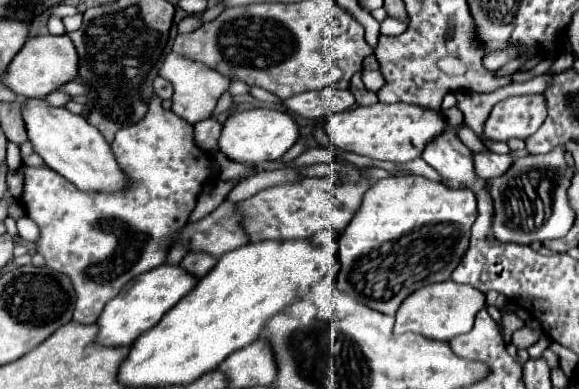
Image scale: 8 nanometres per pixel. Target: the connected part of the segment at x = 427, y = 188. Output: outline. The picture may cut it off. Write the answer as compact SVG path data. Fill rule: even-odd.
M391 176L387 180L375 182L363 196L359 210L339 236L339 262L341 272L337 278L337 288L355 296L361 304L395 316L399 304L415 290L445 282L451 272L461 262L467 250L471 224L477 218L477 200L471 190L451 190L441 182L431 182L423 176Z

